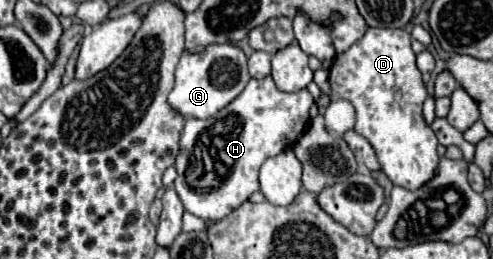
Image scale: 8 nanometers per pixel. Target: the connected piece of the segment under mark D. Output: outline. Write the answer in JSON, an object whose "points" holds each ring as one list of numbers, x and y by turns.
{"points":[[372,29,362,35,348,51,338,53,332,59,330,65,330,99,348,99,356,107,356,127,354,131,368,139,368,143,374,147,382,171,388,175,388,179,394,185,400,185,404,189,420,189,428,179,434,177,438,167,438,139,430,125,422,117,422,103,428,97,422,73,416,67,416,55,410,47,410,35,406,29]]}

